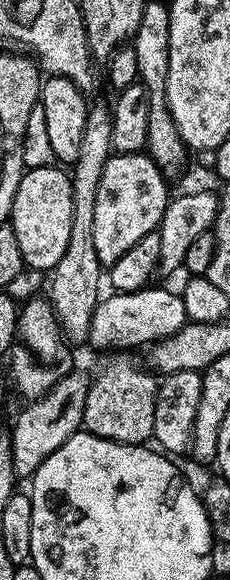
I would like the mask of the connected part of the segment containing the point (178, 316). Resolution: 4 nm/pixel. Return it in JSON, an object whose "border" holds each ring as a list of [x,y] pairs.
{"border":[[[146,287],[129,292],[113,291],[110,292],[110,297],[102,296],[95,307],[95,315],[91,317],[88,344],[94,345],[97,349],[113,349],[109,351],[137,351],[133,349],[139,348],[140,345],[148,347],[154,341],[167,339],[171,335],[175,335],[175,331],[182,329],[187,323],[182,294],[177,291],[172,293],[169,289],[153,288]]]}

